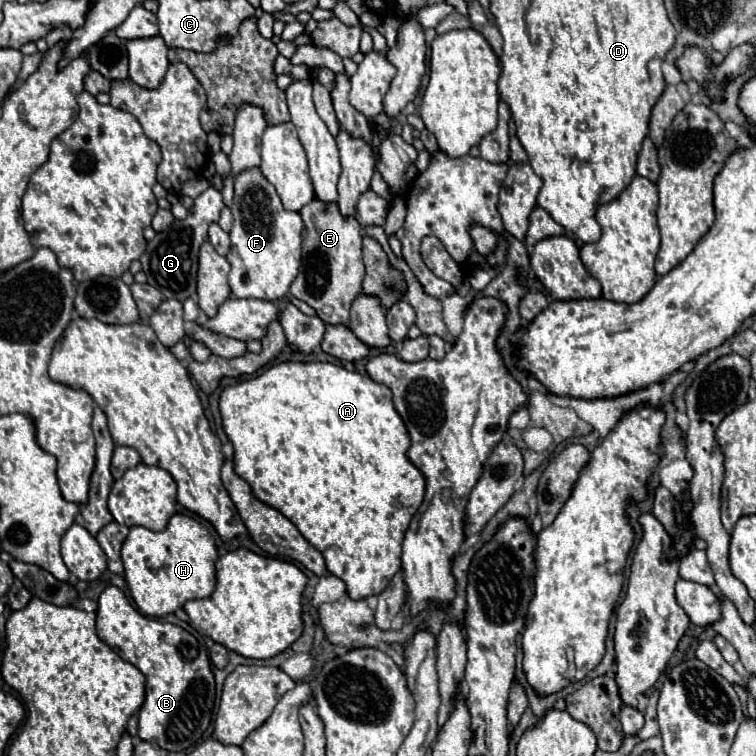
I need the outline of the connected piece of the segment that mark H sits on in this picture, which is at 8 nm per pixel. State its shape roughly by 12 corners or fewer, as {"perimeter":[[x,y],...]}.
{"perimeter":[[189,515],[131,527],[121,561],[143,615],[215,589],[217,547]]}

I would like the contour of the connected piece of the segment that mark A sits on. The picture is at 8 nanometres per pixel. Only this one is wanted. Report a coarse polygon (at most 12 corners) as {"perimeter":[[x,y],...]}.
{"perimeter":[[279,363],[219,399],[235,473],[379,595],[425,493],[391,391]]}

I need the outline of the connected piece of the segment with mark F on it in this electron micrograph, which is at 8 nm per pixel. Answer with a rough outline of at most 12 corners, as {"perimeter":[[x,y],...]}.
{"perimeter":[[259,169],[235,177],[229,287],[277,301],[303,221]]}

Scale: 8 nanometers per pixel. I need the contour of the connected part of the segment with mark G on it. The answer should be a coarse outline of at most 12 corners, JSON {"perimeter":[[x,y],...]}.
{"perimeter":[[201,193],[183,221],[147,243],[147,283],[165,299],[197,289],[199,247],[219,221],[221,193]]}

